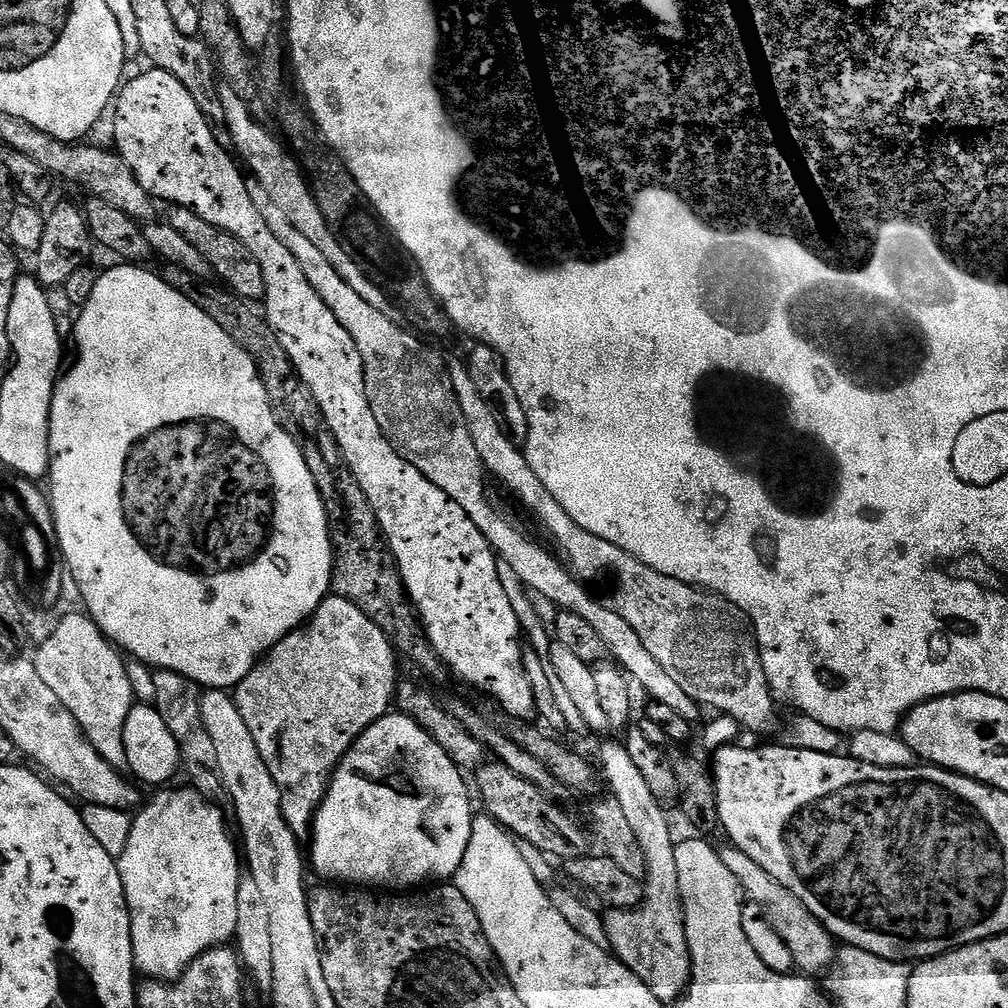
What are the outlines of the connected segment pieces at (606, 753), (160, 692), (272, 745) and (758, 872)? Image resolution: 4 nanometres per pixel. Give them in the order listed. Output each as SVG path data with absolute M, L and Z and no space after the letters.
M606 741L600 748L600 764L603 779L604 776L608 779L607 791L618 798L630 826L638 834L642 854L646 854L648 871L643 881L644 901L638 907L608 908L603 913L608 948L635 976L642 978L642 982L646 982L646 986L650 986L650 990L662 1002L679 1000L692 982L692 959L678 886L677 841L672 840L672 828L668 825L667 814L664 813L667 812L665 805L654 798L623 743Z
M156 670L152 673L154 682L154 705L156 712L162 714L162 722L166 722L170 734L174 734L174 742L178 742L180 763L183 771L188 771L191 787L204 796L216 798L221 795L222 781L218 770L218 754L214 741L206 730L206 722L202 722L202 689L190 678L170 670Z
M329 594L324 597L322 603L319 604L305 623L301 624L299 628L295 628L289 636L282 637L268 651L267 656L257 660L254 667L250 670L250 674L246 674L246 678L242 678L242 682L236 685L234 699L238 706L238 714L242 714L242 722L246 722L246 726L250 730L254 743L258 746L258 754L262 754L262 762L266 762L266 767L270 769L274 782L278 782L278 794L282 794L282 818L286 818L286 826L290 826L290 830L294 830L294 834L298 838L304 838L309 835L312 821L316 819L316 812L320 809L324 795L328 792L331 778L335 774L337 766L342 762L342 758L354 746L356 739L371 724L389 715L390 709L394 704L396 685L398 683L396 660L398 661L398 653L391 642L388 641L382 629L374 626L374 622L370 622L370 618L366 618L366 614L362 614L362 610L358 610L358 606L354 606L354 602L350 602L346 598L335 594Z
M735 846L727 847L719 849L722 862L726 862L726 870L734 874L743 895L747 899L749 896L764 911L769 926L780 935L780 940L788 947L793 962L800 967L797 969L804 974L816 974L812 972L823 973L831 968L836 959L838 944L834 937L825 930L824 924L818 922L818 918L814 918L814 914L810 914L810 910L806 910L804 903L794 898L794 894L786 890L782 882L770 878L770 874L766 874L766 870L762 870L762 866L758 866L758 862L750 858L750 854L746 854L741 848Z

